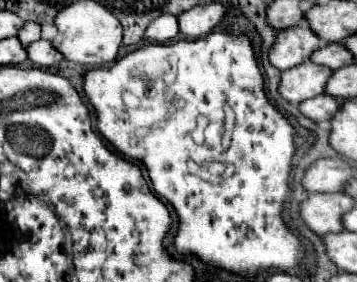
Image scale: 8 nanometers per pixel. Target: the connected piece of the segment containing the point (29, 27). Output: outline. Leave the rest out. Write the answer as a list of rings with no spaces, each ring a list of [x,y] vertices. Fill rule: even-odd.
[[[24,22],[24,26],[18,32],[18,40],[22,46],[28,46],[36,40],[40,40],[40,24],[36,22]]]

